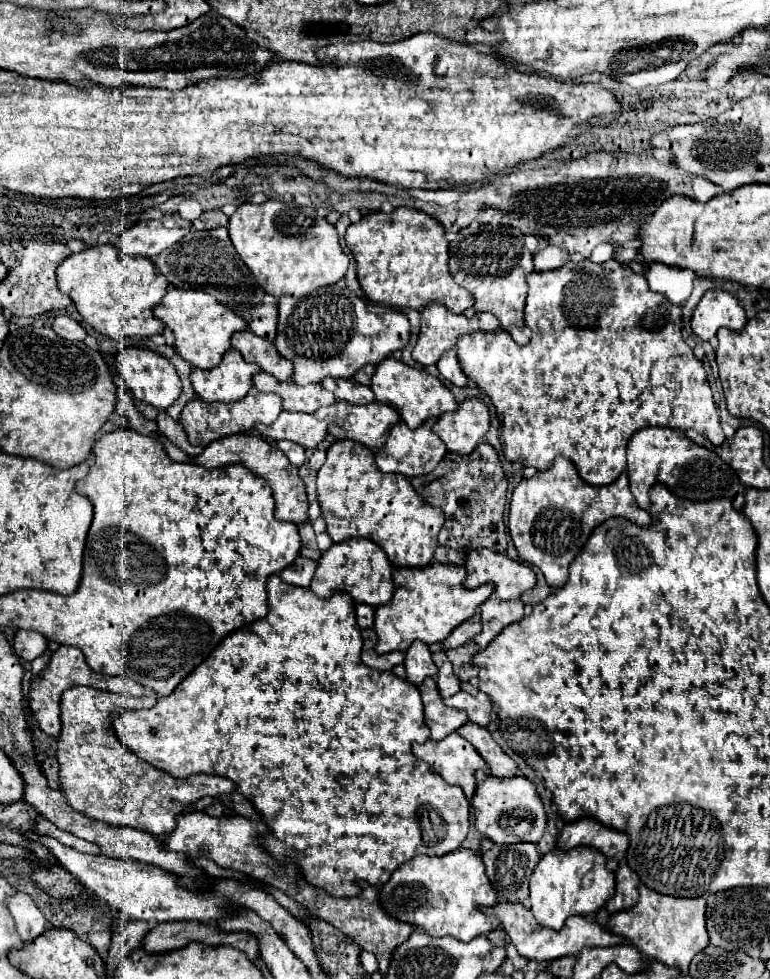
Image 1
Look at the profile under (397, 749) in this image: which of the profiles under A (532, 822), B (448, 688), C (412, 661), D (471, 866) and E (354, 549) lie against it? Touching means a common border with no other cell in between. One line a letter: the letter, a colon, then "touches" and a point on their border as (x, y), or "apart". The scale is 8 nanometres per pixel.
A: touches (470, 812)
B: apart
C: touches (411, 682)
D: touches (414, 858)
E: touches (332, 594)

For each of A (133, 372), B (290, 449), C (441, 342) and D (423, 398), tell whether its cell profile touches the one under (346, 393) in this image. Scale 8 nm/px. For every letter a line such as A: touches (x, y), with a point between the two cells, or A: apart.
A: apart
B: apart
C: apart
D: touches (373, 393)

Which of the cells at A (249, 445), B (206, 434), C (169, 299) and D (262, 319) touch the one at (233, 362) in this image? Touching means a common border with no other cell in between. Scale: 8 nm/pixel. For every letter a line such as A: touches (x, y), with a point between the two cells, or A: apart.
A: apart
B: touches (225, 402)
C: touches (212, 366)
D: apart

